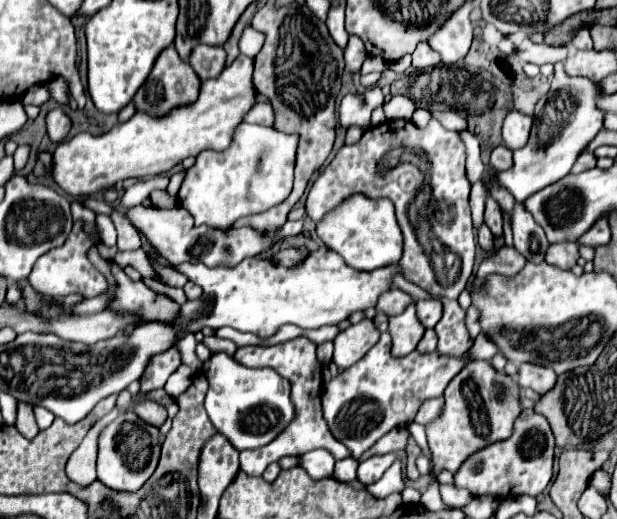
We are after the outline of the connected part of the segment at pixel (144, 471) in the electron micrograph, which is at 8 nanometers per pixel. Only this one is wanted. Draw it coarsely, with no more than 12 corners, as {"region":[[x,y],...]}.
{"region":[[118,415],[98,441],[98,479],[138,491],[156,471],[160,433]]}

